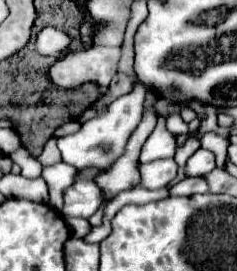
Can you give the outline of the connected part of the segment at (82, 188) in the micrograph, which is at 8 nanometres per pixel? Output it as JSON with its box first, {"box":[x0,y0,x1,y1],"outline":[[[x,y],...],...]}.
{"box":[62,168,102,218],"outline":[[[86,168],[78,174],[76,182],[64,192],[64,212],[62,216],[78,216],[90,218],[98,206],[102,204],[102,192],[92,182],[92,178],[100,174],[96,168]]]}

